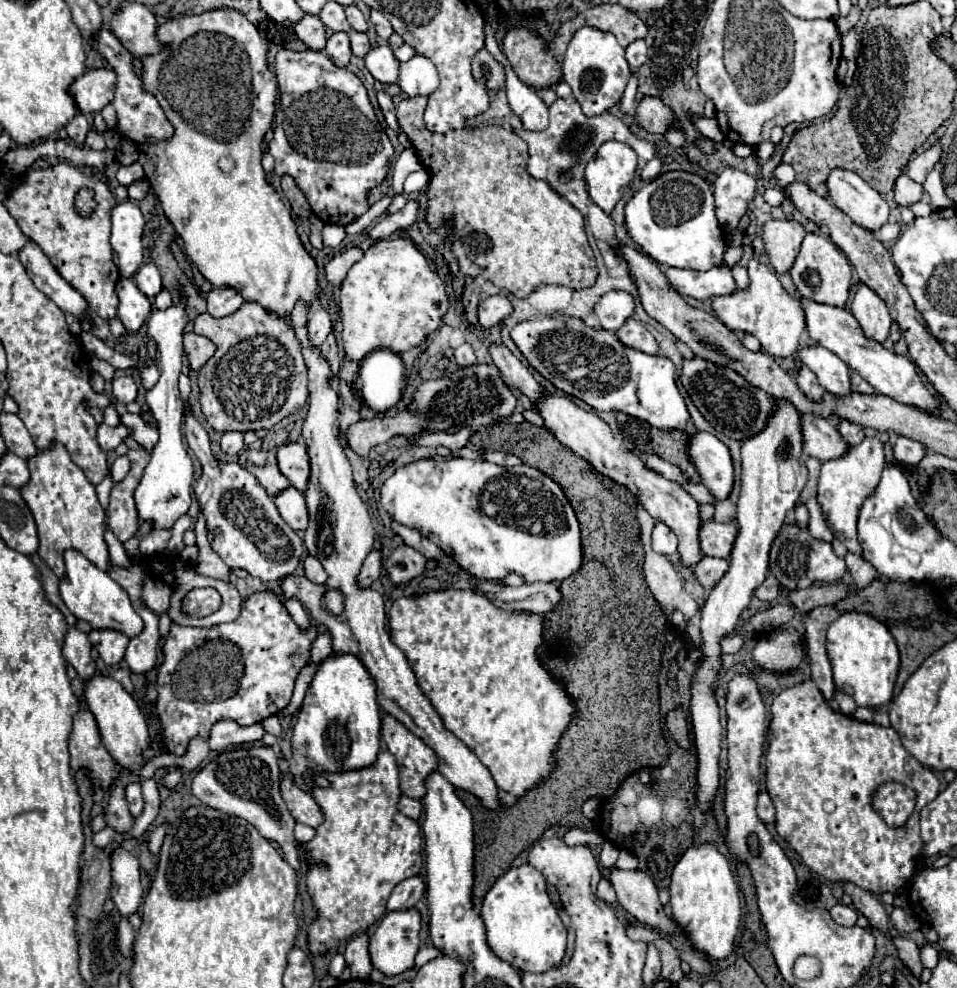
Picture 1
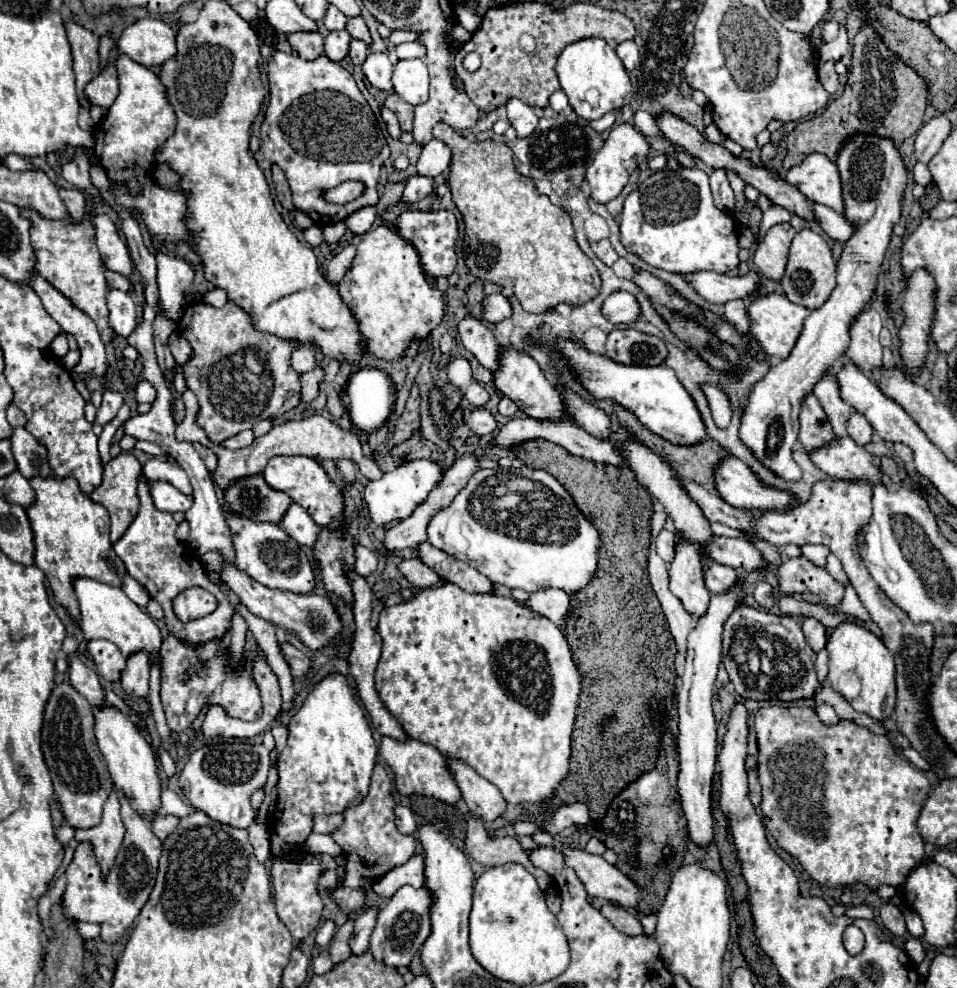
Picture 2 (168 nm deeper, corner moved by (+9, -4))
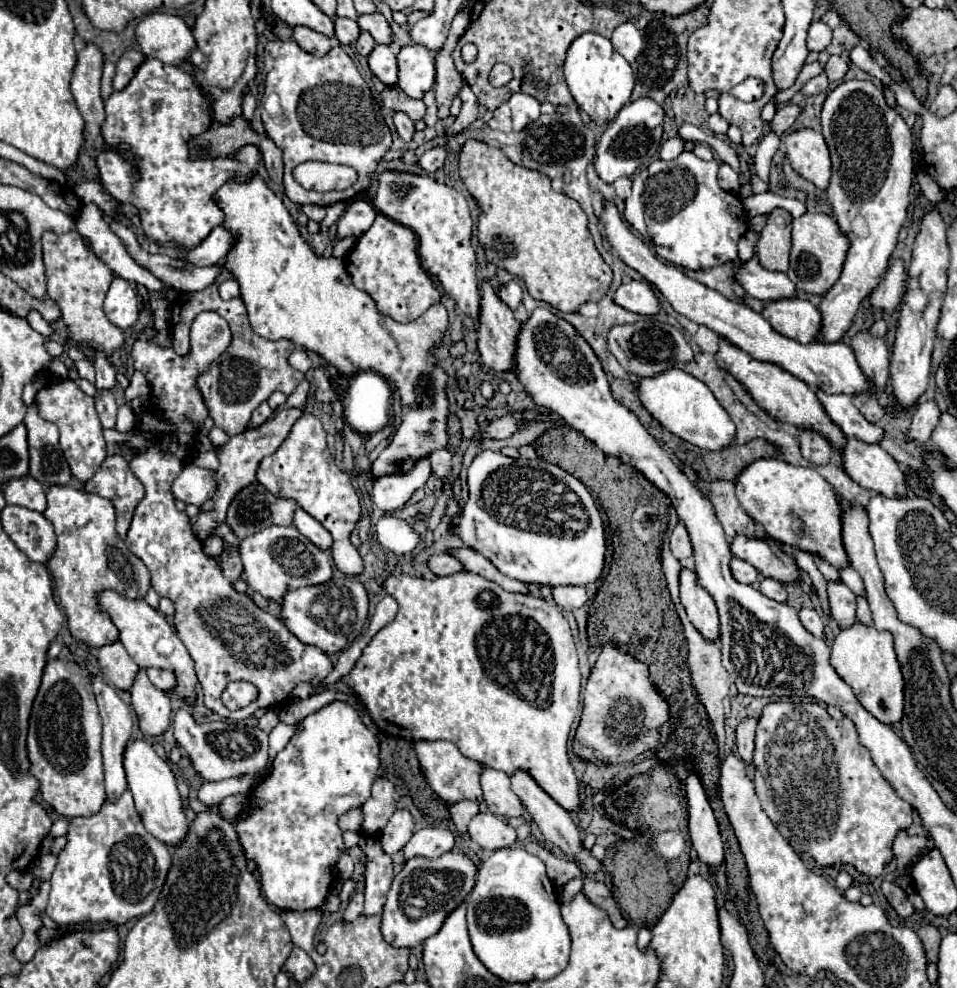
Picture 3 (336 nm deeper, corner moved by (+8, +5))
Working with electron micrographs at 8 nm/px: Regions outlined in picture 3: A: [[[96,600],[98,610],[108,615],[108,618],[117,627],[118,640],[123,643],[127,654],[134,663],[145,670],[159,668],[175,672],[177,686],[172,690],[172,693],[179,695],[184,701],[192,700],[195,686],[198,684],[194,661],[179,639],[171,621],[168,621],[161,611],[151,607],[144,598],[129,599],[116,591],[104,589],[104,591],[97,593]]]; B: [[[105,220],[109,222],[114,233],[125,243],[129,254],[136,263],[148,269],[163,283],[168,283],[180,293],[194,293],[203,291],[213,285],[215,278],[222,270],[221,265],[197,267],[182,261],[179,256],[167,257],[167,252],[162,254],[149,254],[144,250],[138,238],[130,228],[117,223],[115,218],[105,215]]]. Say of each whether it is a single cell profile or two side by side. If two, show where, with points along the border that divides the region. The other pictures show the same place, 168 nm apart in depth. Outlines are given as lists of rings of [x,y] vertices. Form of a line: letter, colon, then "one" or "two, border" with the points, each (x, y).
A: one
B: one

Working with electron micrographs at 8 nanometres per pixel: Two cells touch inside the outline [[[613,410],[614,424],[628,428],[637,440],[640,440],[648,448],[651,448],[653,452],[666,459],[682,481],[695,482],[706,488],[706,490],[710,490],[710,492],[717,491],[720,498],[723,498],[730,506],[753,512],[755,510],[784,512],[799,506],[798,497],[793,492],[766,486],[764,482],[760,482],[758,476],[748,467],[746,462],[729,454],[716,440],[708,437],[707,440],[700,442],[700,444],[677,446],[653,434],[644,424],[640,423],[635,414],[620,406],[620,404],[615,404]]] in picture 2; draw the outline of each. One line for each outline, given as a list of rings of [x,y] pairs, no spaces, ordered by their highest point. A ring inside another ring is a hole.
[[[615,404],[613,410],[615,418],[614,424],[628,428],[637,440],[640,440],[640,442],[646,444],[648,448],[651,448],[653,452],[656,452],[656,454],[666,459],[682,481],[695,482],[696,484],[700,484],[703,488],[706,488],[706,490],[710,490],[710,492],[716,491],[714,469],[724,460],[724,458],[726,458],[726,456],[730,455],[721,444],[716,442],[716,440],[712,440],[712,438],[708,437],[707,440],[700,442],[700,444],[677,446],[653,434],[644,424],[640,423],[640,420],[636,418],[635,414],[630,412],[627,408],[620,406],[620,404]]]
[[[728,455],[714,469],[716,491],[720,498],[727,504],[746,511],[770,510],[774,512],[784,512],[799,506],[798,497],[793,492],[779,489],[773,486],[766,486],[760,482],[758,476],[748,467],[746,462],[739,460],[734,455]]]

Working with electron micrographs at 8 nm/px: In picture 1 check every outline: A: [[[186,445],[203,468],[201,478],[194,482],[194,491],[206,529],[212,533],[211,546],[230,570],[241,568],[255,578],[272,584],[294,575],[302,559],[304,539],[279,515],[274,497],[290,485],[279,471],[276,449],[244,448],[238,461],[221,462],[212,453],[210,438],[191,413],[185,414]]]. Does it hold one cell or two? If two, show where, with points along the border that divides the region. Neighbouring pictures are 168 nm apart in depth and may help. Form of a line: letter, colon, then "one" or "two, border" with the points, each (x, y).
A: two, border (237, 462), (253, 474), (261, 487), (273, 497)

